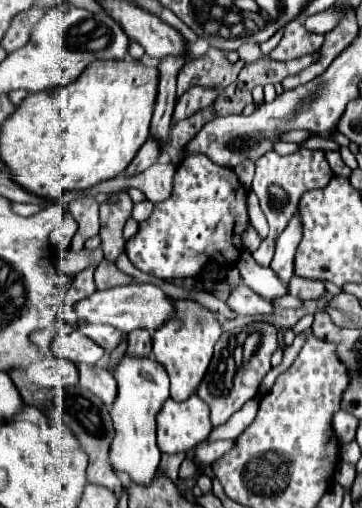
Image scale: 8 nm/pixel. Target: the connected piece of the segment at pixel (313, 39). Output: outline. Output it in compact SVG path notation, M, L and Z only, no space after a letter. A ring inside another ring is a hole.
M293 21L285 27L285 35L279 41L279 45L271 51L271 55L273 55L273 59L289 61L289 59L297 59L297 57L315 53L321 47L321 43L323 43L323 35L309 33L301 23Z

